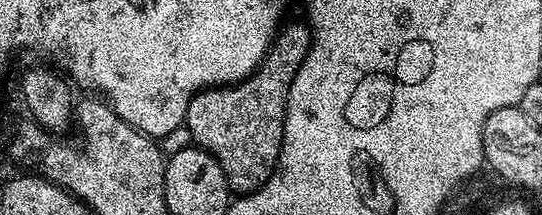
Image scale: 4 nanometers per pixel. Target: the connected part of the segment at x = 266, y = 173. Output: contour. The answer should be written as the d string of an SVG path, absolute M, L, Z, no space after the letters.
M293 23L278 34L269 54L249 78L228 87L211 87L197 92L189 102L184 126L192 135L192 142L210 151L219 161L229 182L230 192L238 196L258 191L277 169L277 158L285 136L287 93L299 65L313 46L313 32L308 26Z

